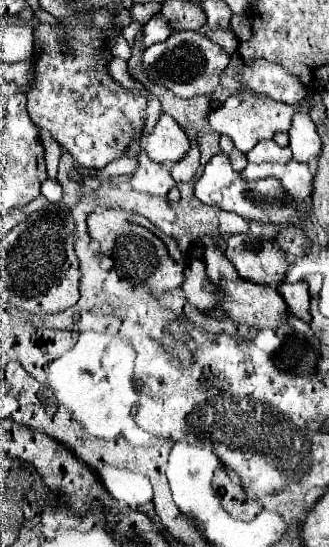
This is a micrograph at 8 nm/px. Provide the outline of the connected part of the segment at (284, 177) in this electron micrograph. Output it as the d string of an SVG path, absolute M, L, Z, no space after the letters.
M290 161L286 165L278 163L262 163L262 165L248 165L242 173L244 179L264 179L264 177L276 177L288 195L290 201L302 203L312 193L312 175L308 169L308 163Z

